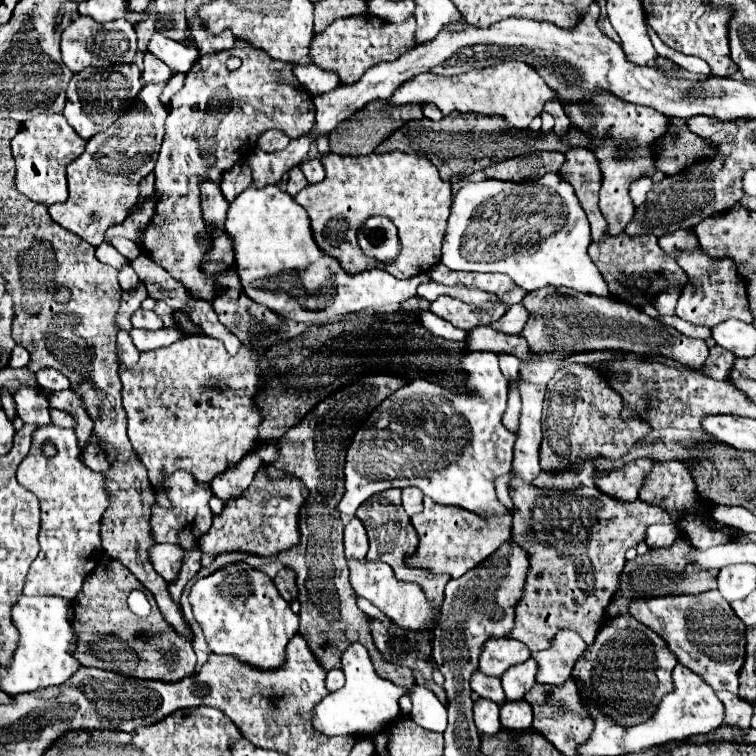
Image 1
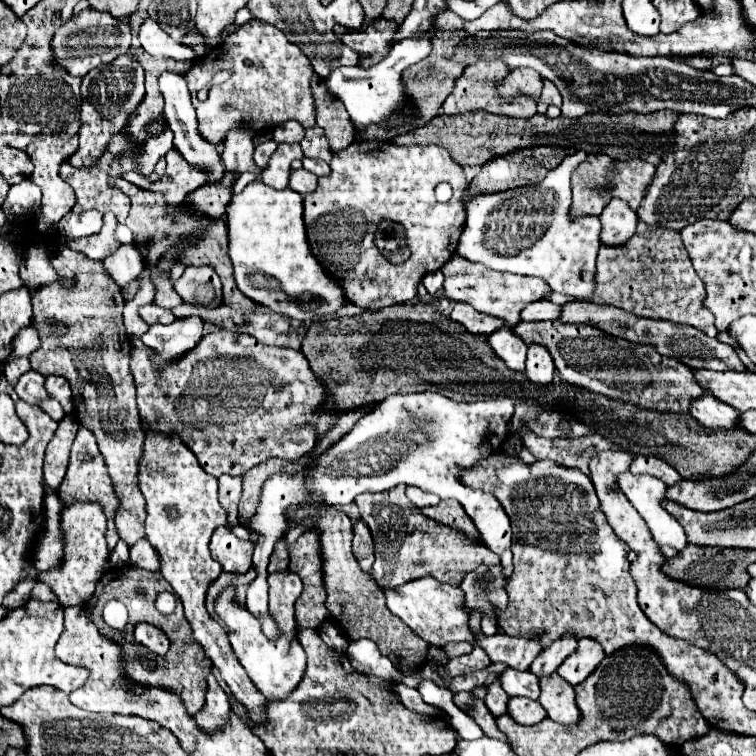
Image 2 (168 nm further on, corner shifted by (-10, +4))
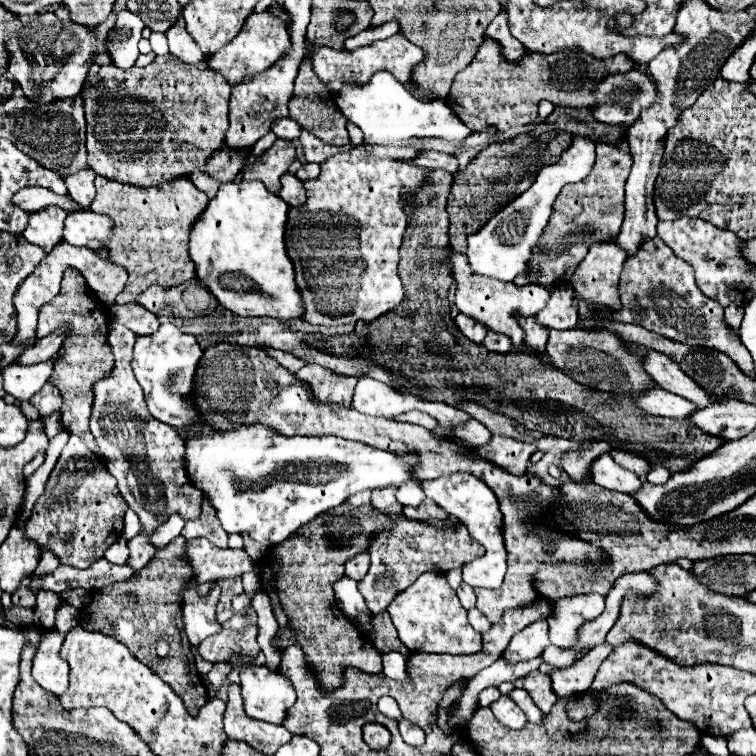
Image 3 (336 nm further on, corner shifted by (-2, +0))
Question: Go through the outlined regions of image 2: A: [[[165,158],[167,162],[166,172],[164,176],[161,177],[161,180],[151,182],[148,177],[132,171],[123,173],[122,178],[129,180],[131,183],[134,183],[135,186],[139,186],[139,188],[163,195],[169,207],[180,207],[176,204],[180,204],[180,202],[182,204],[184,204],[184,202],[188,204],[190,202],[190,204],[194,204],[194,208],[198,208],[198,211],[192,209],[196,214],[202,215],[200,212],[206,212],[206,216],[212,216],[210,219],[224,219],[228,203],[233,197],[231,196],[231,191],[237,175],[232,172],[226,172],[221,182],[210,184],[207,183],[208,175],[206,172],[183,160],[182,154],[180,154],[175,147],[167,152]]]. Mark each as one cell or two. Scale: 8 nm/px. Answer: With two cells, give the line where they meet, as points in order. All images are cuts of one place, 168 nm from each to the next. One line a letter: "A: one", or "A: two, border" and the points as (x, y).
A: two, border (206, 183), (194, 189), (184, 199), (185, 201)

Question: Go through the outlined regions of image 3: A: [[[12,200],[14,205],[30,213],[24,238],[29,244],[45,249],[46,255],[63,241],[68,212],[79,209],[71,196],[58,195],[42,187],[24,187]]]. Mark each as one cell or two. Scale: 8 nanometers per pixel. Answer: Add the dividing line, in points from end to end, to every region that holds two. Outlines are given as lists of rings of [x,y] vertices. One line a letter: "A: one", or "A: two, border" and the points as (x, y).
A: two, border (68, 211), (57, 205), (47, 205), (30, 213)

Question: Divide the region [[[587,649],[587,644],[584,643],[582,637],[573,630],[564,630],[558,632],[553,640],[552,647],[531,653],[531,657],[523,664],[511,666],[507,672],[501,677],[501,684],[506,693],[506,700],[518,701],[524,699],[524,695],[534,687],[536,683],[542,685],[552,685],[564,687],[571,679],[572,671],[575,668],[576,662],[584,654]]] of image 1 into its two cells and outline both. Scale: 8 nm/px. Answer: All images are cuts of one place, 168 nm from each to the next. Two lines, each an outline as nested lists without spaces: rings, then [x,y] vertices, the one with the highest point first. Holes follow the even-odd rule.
[[[573,630],[558,632],[552,647],[531,653],[531,658],[538,662],[537,683],[564,687],[571,679],[576,662],[584,654],[587,644]]]
[[[528,658],[523,664],[511,666],[501,677],[501,684],[506,693],[506,700],[518,701],[537,683],[539,664],[534,658]]]

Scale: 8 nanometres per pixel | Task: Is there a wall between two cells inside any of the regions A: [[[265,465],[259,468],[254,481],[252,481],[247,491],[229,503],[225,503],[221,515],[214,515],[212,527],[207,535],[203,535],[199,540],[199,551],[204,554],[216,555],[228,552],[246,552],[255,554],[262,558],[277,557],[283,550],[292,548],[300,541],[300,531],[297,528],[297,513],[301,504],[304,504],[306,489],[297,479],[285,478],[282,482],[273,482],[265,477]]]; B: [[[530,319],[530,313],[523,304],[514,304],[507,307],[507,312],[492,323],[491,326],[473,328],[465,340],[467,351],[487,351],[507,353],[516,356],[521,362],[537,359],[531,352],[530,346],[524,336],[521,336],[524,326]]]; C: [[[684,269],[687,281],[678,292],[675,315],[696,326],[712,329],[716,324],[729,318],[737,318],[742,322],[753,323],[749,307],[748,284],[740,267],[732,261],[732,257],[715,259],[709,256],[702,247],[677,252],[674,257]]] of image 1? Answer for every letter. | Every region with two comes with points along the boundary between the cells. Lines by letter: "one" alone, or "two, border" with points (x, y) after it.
A: one
B: two, border (490, 327), (505, 333), (520, 334)
C: one

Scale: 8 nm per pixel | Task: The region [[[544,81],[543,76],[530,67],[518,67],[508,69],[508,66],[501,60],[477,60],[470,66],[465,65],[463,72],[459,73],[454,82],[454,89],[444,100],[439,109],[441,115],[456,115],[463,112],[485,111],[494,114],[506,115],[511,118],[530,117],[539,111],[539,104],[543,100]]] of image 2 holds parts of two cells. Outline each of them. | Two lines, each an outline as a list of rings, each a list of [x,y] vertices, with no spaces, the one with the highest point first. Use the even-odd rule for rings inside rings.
[[[477,60],[470,66],[465,65],[463,72],[459,73],[454,82],[454,89],[444,100],[439,109],[441,115],[456,115],[463,112],[485,111],[494,114],[506,115],[511,118],[530,117],[539,111],[539,104],[531,100],[529,96],[517,96],[512,102],[506,102],[494,91],[494,82],[504,78],[509,73],[508,66],[501,60]]]
[[[530,67],[509,69],[507,76],[494,82],[493,87],[500,99],[506,102],[512,102],[521,95],[529,96],[538,104],[543,100],[543,76]]]

